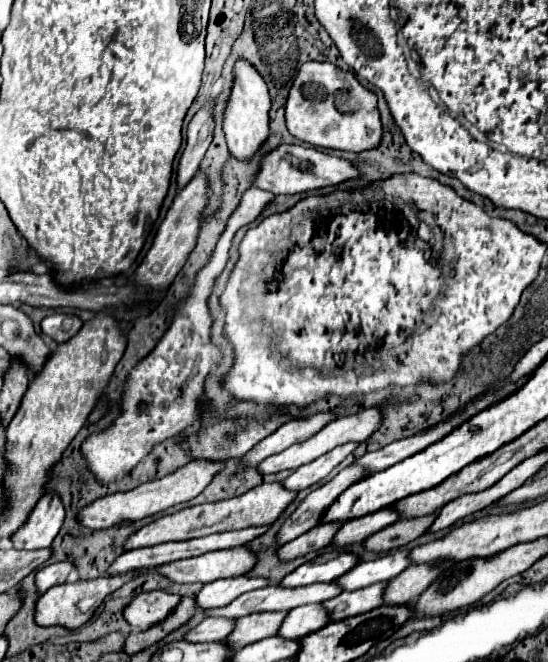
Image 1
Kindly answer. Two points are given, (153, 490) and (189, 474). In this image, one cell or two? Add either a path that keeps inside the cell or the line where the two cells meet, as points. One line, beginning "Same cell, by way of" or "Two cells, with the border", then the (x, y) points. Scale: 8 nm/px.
Same cell, by way of (172, 492)

